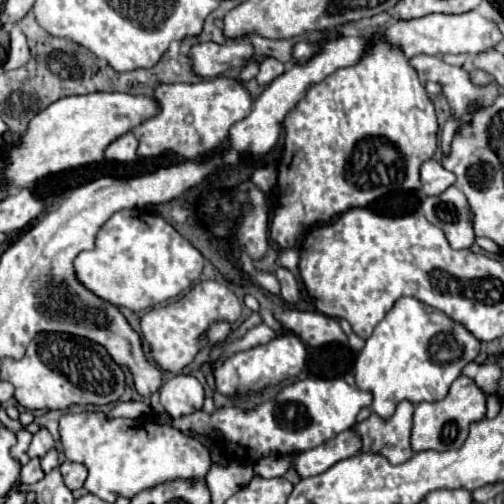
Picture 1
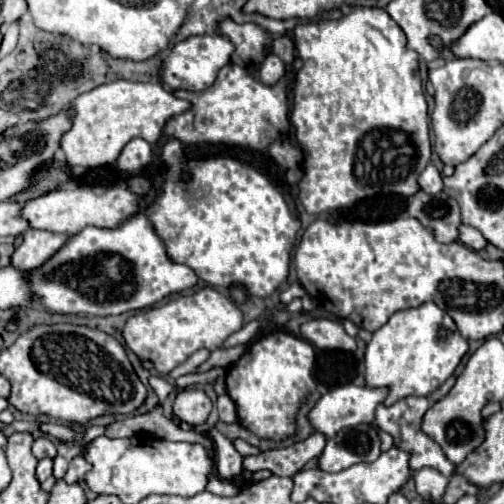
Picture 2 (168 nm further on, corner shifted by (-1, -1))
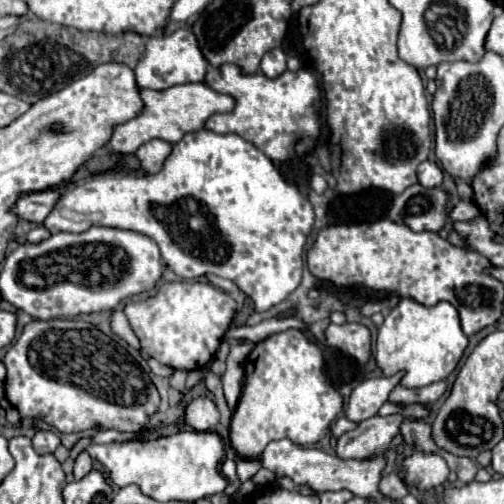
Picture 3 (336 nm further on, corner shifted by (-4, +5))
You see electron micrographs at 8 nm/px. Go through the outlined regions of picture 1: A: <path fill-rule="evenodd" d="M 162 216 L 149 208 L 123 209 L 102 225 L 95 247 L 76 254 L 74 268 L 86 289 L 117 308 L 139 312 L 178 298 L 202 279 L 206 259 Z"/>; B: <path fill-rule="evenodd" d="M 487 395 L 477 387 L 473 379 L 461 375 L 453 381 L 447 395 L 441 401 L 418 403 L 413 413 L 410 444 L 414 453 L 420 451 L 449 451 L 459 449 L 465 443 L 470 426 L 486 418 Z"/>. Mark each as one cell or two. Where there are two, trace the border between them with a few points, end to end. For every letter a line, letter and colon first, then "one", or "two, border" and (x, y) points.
A: one
B: one

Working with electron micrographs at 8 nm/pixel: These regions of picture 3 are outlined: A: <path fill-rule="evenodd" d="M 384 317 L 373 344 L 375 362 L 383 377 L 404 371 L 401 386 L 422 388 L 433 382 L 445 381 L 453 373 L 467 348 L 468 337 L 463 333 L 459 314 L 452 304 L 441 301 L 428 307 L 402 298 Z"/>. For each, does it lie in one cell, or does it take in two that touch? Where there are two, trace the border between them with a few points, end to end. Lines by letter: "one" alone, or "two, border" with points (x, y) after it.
A: one

